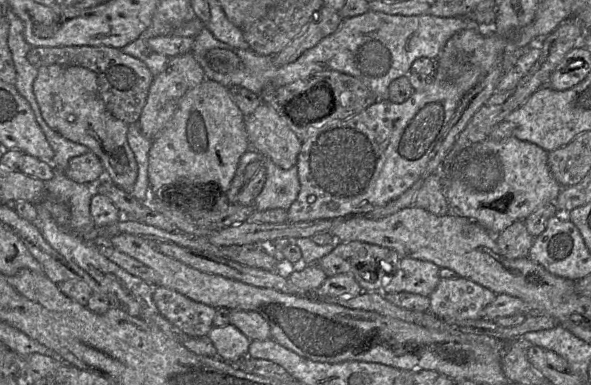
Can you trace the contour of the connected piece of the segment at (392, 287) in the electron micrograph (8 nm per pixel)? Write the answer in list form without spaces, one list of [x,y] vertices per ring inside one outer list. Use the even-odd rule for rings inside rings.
[[[401,258],[397,270],[384,283],[383,294],[407,292],[430,297],[436,289],[440,268],[429,261]]]

